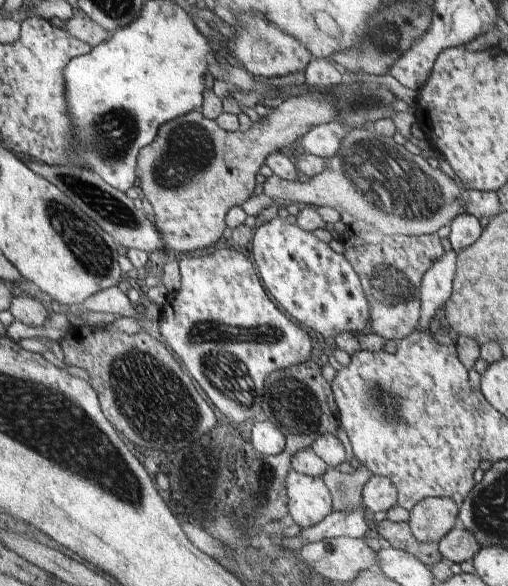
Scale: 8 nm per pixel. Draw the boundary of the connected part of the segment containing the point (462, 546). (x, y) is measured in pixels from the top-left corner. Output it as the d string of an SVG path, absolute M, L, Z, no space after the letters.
M456 523L441 540L437 542L439 555L449 563L469 561L479 551L479 543L469 529Z

